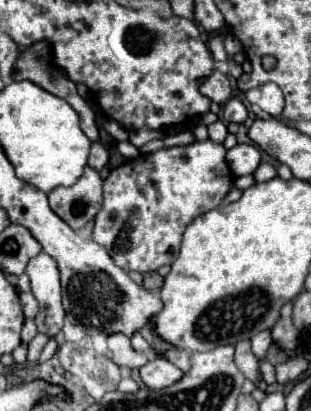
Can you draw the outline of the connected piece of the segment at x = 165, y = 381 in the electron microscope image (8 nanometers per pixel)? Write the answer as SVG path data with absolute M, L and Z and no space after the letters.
M152 358L146 366L140 368L140 376L148 388L162 390L178 382L178 378L182 378L182 370L178 370L172 362L166 362L164 358Z

